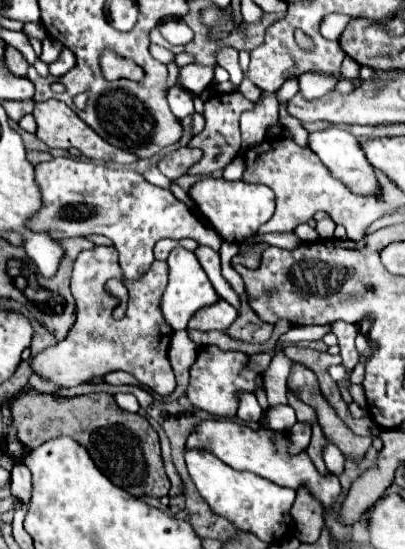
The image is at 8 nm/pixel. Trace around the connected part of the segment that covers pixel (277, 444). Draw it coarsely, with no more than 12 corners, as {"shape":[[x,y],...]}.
{"shape":[[203,420],[189,448],[237,470],[311,494],[331,506],[341,492],[287,436],[231,420]]}

